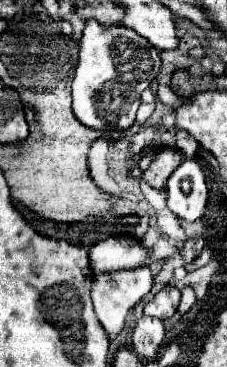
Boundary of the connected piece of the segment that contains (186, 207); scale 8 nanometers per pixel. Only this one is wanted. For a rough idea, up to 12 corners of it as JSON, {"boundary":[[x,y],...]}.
{"boundary":[[185,159],[167,181],[167,207],[203,217],[207,179]]}

